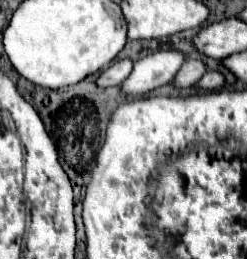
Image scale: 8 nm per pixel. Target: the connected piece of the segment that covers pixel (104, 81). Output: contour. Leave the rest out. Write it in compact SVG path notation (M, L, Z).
M121 58L121 60L113 62L107 70L101 72L97 84L103 86L103 88L105 86L117 86L117 84L125 82L125 78L131 74L131 70L133 70L133 60L131 58Z

